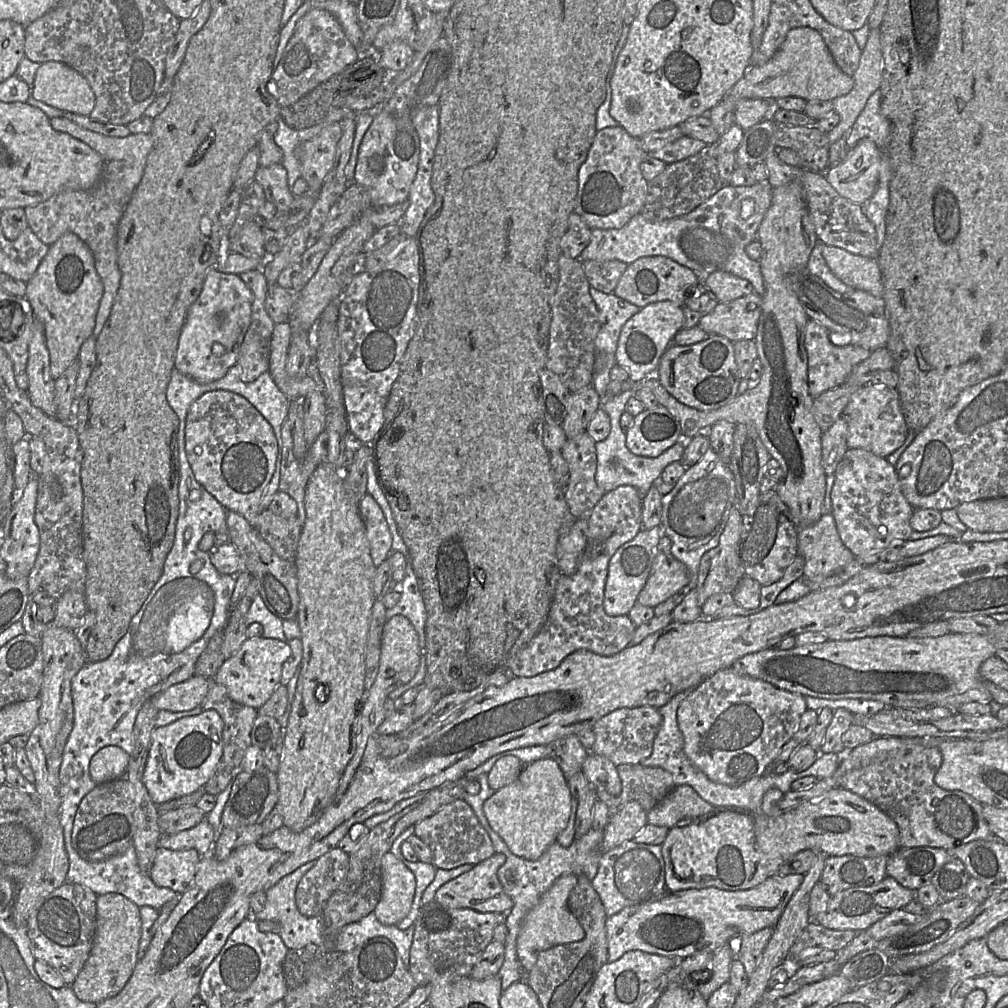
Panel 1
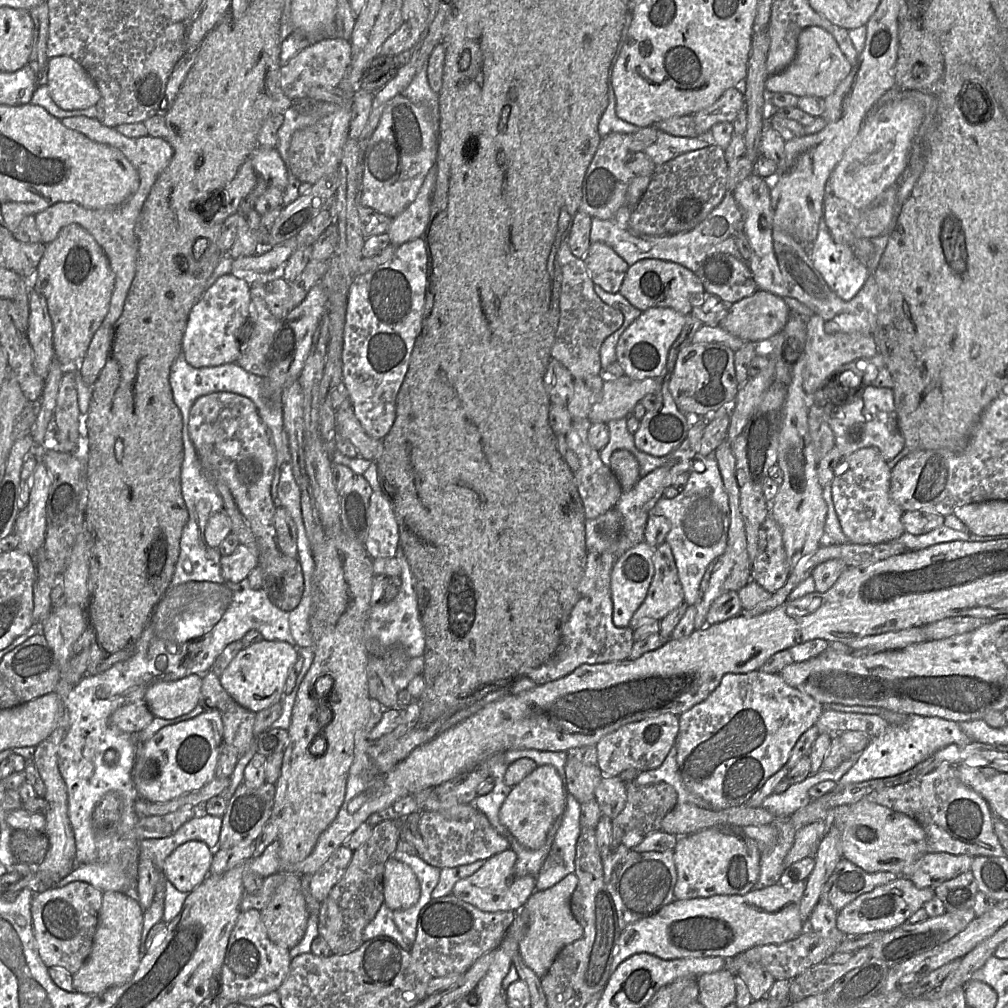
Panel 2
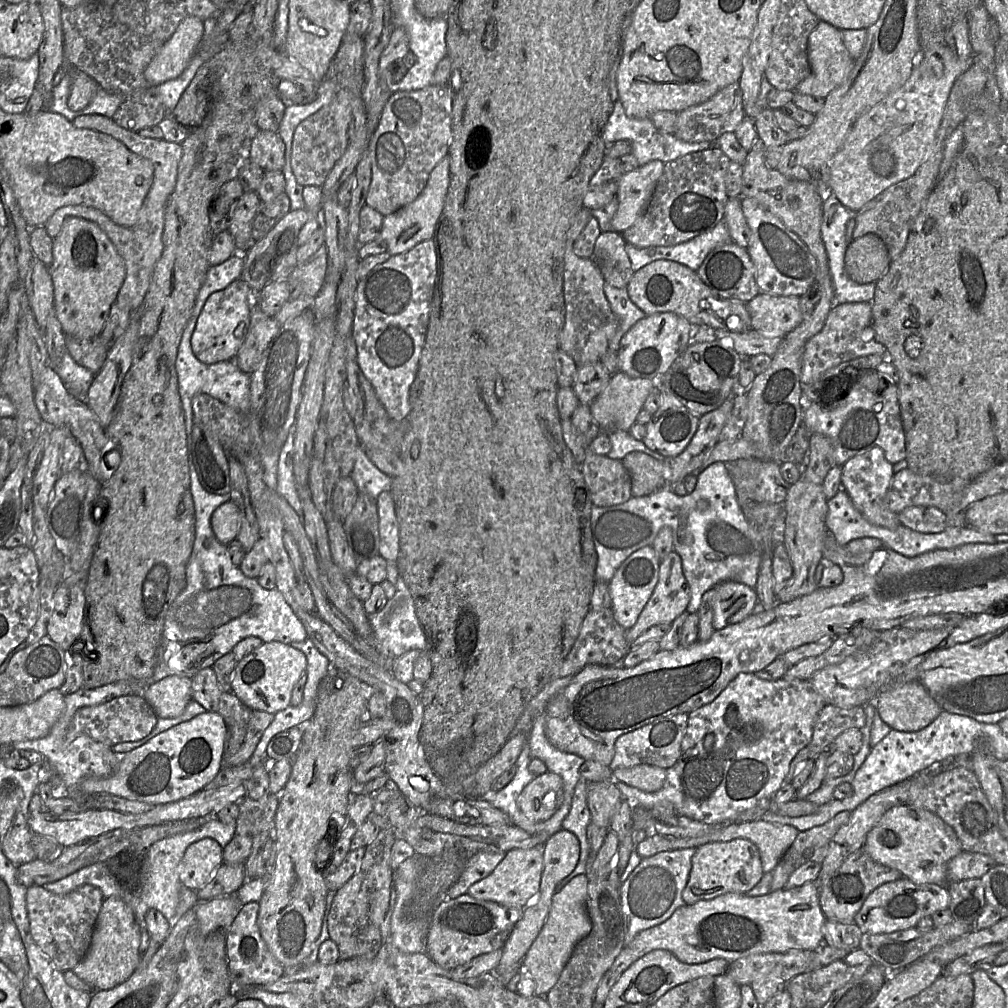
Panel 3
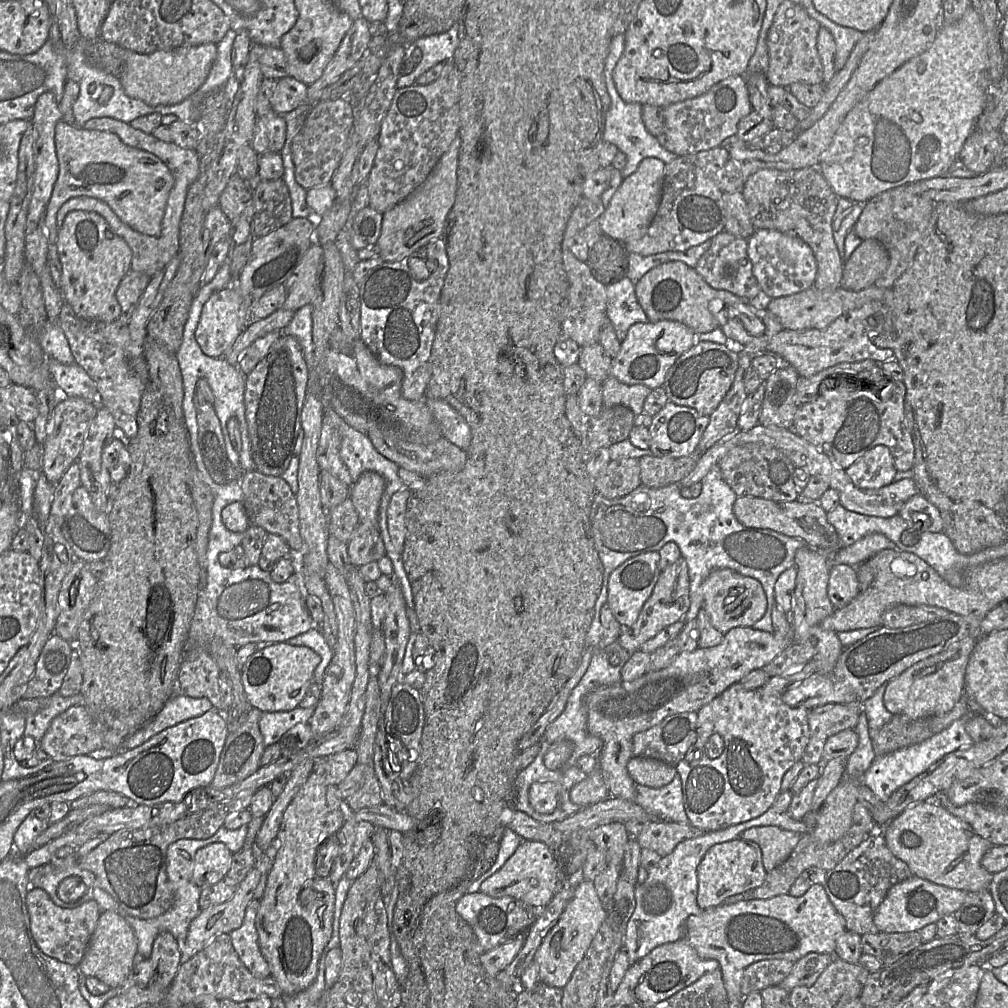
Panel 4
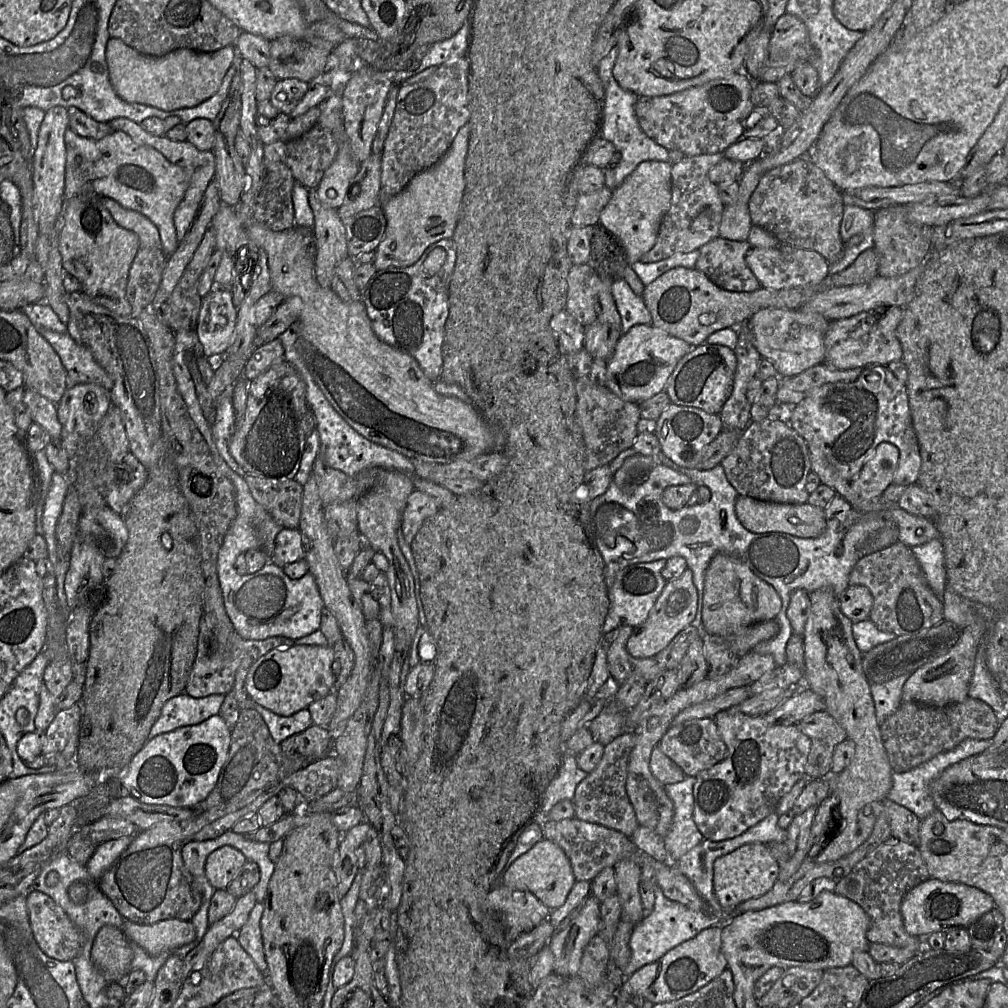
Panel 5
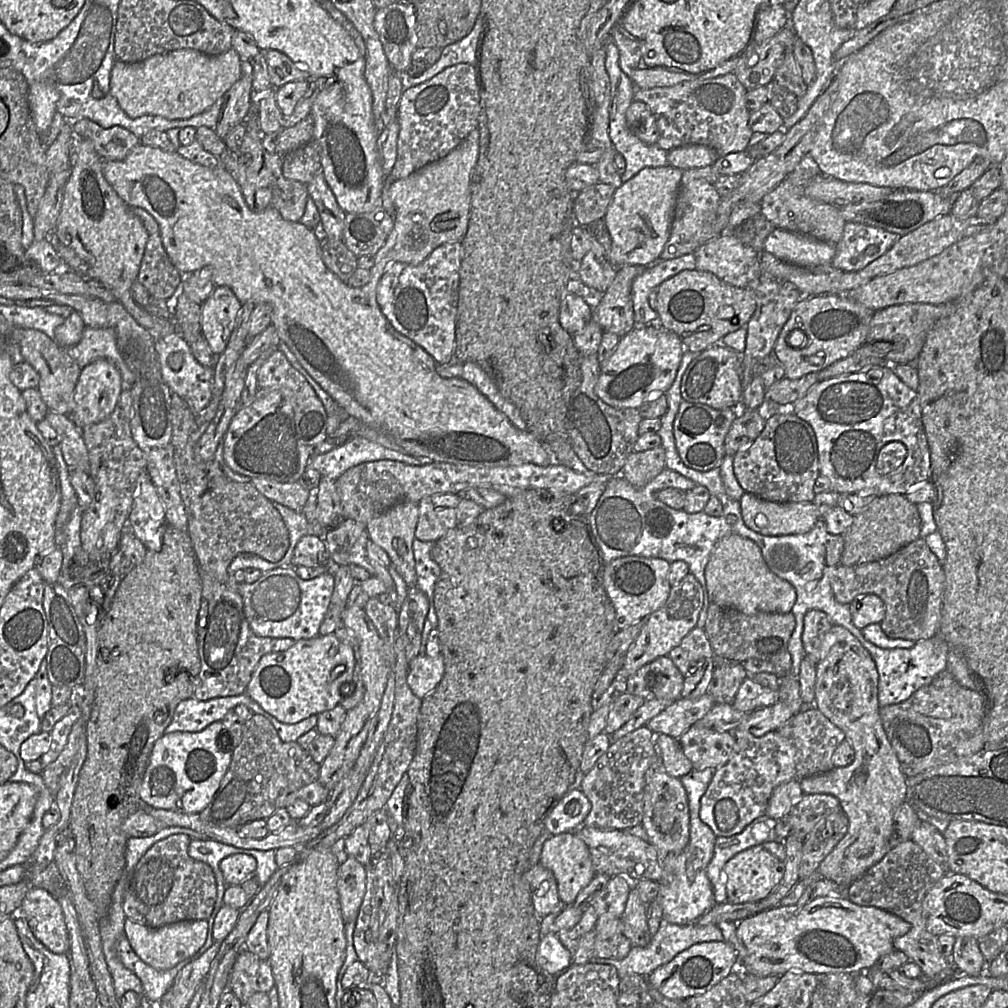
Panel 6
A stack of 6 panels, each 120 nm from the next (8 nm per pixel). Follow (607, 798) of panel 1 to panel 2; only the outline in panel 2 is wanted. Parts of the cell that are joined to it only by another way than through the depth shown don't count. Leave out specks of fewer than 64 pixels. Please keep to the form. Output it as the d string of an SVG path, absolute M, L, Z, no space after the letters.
M633 781L626 782L627 800L622 812L611 820L612 841L611 850L622 845L623 836L631 830L639 830L646 835L661 829L664 816L677 804L677 793L668 783L659 782L650 785L640 785Z

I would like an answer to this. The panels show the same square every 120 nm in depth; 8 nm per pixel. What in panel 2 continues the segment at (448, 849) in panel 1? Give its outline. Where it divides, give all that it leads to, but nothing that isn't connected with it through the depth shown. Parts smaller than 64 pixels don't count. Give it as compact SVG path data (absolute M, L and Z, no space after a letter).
M479 811L464 820L451 820L437 812L422 812L418 830L425 843L425 852L418 856L427 864L439 869L487 860L510 849L508 840L498 834L486 816Z

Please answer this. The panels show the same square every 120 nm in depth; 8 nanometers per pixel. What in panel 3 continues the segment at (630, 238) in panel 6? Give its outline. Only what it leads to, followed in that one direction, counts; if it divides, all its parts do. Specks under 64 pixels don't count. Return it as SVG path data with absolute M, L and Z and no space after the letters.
M652 160L623 174L617 190L619 207L611 221L613 231L623 233L645 211L663 169L662 161Z

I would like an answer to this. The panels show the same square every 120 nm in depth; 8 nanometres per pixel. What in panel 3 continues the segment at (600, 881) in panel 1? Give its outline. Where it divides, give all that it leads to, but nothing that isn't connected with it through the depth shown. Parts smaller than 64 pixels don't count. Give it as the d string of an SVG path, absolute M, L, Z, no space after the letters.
M694 847L671 849L642 858L620 885L624 946L629 944L639 932L661 924L677 908L686 904L682 892L688 882L695 850Z

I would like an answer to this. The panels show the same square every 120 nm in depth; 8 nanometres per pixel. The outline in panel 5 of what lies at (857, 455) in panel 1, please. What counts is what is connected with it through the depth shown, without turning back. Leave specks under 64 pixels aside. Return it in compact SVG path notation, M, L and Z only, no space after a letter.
M888 442L880 443L874 455L851 482L852 487L865 499L883 495L883 492L893 482L898 461L898 448Z

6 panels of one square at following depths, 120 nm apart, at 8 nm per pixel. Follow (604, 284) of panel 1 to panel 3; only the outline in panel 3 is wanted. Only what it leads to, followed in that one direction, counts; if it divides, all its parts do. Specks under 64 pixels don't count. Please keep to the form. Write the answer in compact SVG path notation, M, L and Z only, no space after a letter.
M608 231L599 235L594 247L592 259L605 282L617 288L627 288L634 274L626 243L621 233Z

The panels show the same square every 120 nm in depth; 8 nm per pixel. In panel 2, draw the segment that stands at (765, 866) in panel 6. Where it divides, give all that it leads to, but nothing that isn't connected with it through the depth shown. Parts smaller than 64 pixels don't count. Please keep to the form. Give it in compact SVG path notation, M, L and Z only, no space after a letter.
M716 825L677 838L673 849L677 881L675 899L714 895L743 895L750 892L760 874L760 852L756 842L736 825Z

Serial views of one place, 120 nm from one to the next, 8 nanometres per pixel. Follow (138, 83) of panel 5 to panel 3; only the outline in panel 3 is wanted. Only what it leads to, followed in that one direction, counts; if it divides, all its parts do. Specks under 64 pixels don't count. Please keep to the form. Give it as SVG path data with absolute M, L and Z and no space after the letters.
M194 16L184 18L147 65L144 71L147 83L157 87L179 77L196 53L204 33L202 20Z

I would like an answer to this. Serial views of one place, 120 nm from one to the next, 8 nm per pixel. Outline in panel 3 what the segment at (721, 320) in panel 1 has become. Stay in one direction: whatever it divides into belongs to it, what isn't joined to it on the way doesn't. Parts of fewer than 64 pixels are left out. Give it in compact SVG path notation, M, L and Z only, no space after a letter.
M759 292L746 302L753 330L767 336L784 337L802 321L800 296Z

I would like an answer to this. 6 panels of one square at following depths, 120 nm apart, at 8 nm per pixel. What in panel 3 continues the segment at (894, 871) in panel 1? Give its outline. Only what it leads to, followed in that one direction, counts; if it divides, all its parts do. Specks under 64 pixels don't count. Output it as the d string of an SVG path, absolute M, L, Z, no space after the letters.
M962 851L948 862L947 880L951 883L970 878L981 879L996 864L998 863L989 855Z

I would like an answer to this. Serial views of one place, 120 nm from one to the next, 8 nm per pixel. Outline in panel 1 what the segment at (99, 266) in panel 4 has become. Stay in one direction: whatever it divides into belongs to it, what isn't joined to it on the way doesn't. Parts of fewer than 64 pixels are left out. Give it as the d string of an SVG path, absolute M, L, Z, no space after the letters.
M66 233L49 247L36 273L27 282L26 297L42 326L50 357L50 373L57 380L78 358L84 341L92 336L103 284L88 246L75 234Z

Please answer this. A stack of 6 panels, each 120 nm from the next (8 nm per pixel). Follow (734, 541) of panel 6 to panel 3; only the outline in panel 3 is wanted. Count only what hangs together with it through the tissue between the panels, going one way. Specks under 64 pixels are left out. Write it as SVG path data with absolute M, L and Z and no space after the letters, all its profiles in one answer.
M727 580L714 588L712 625L715 630L743 621L758 603L755 589L743 583Z

